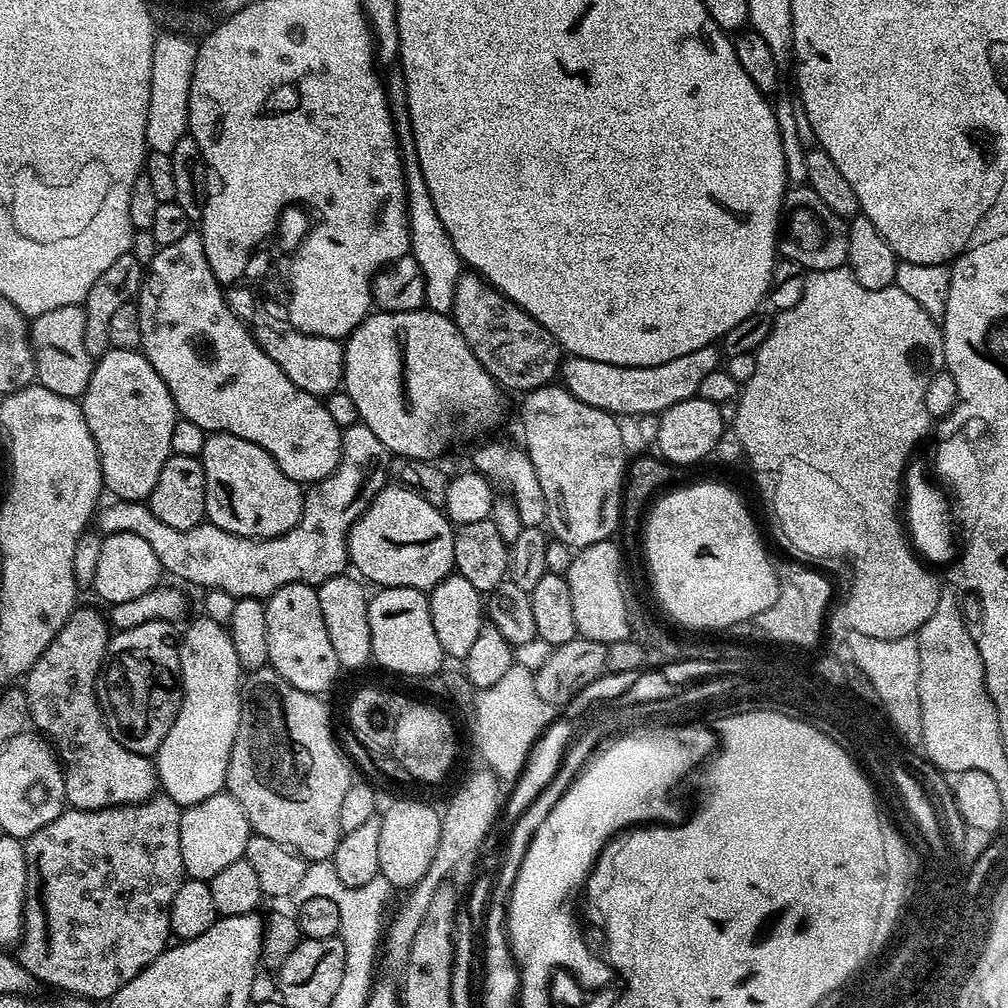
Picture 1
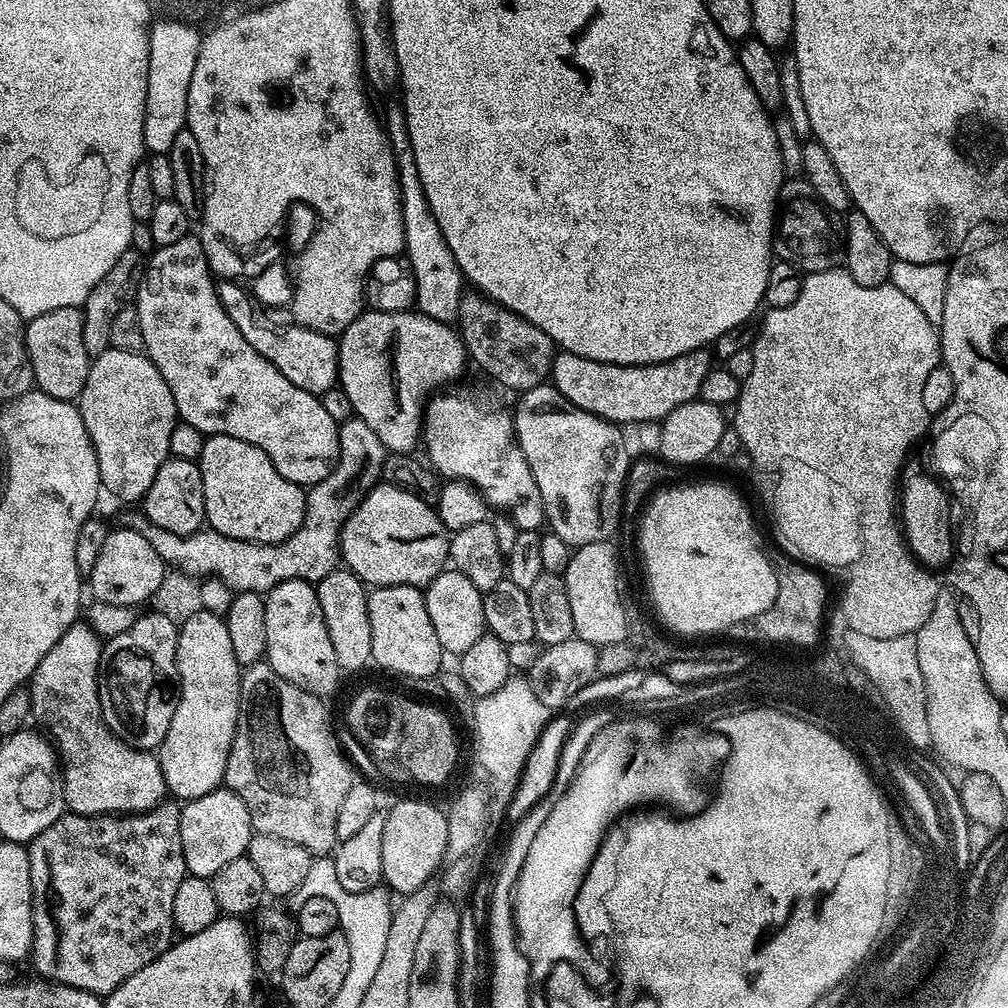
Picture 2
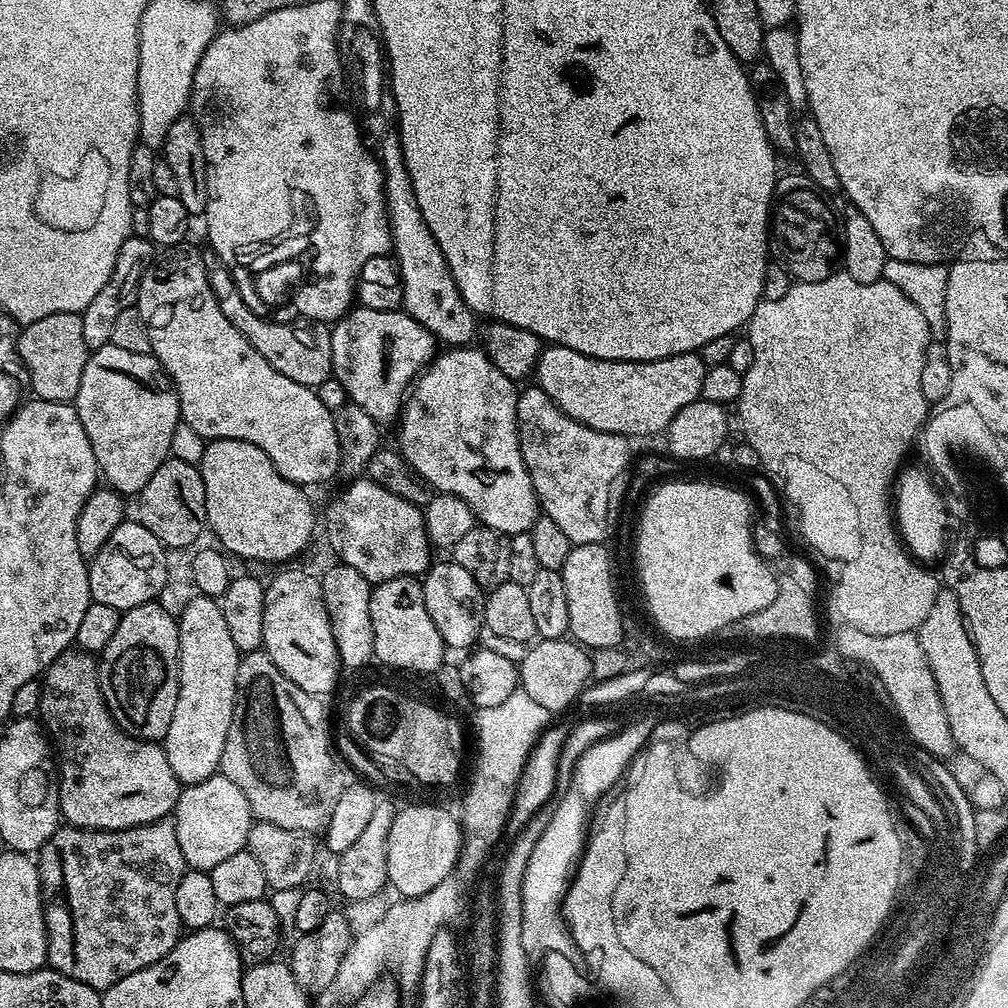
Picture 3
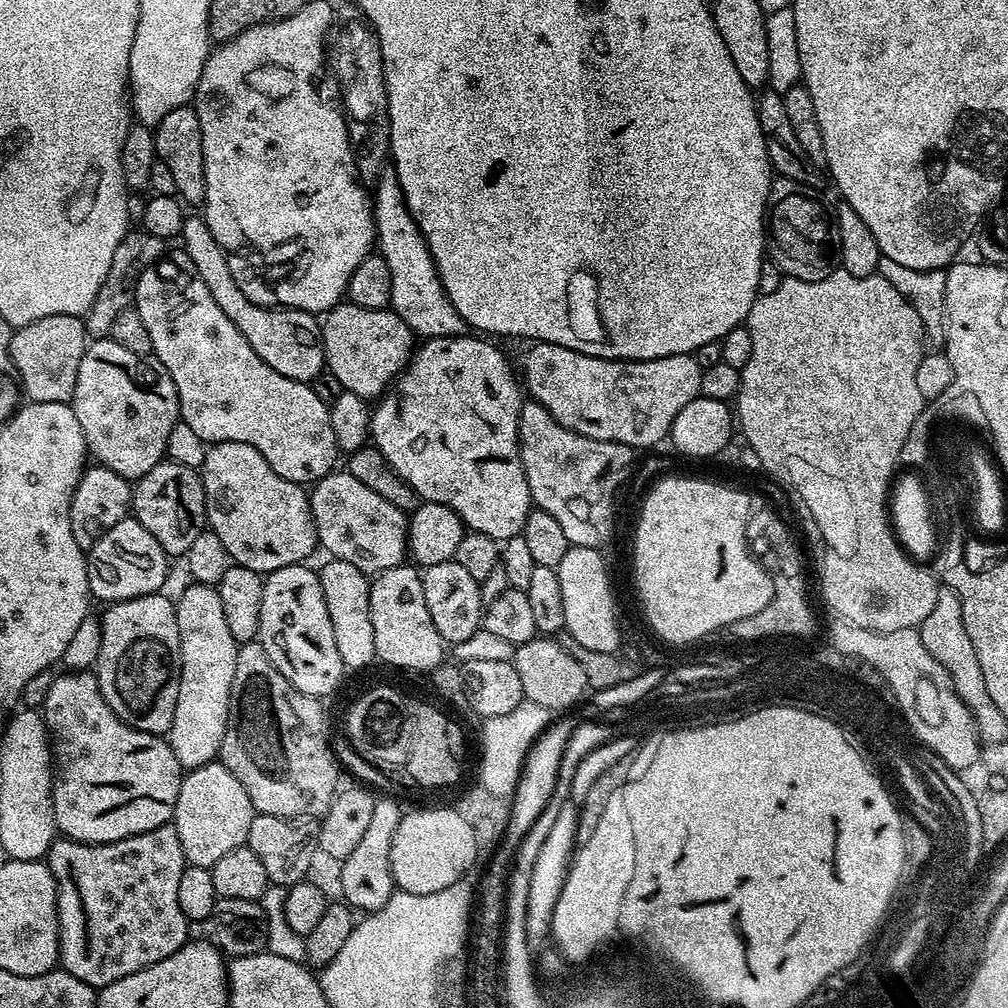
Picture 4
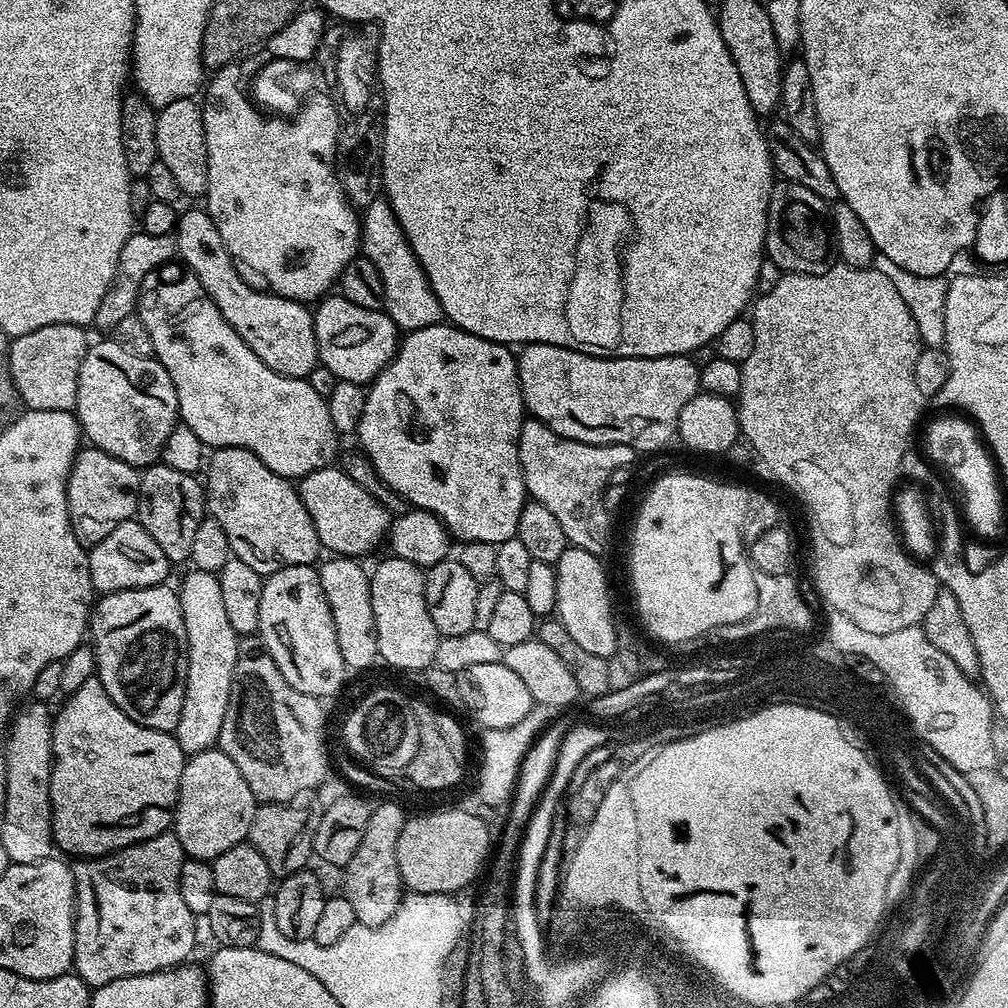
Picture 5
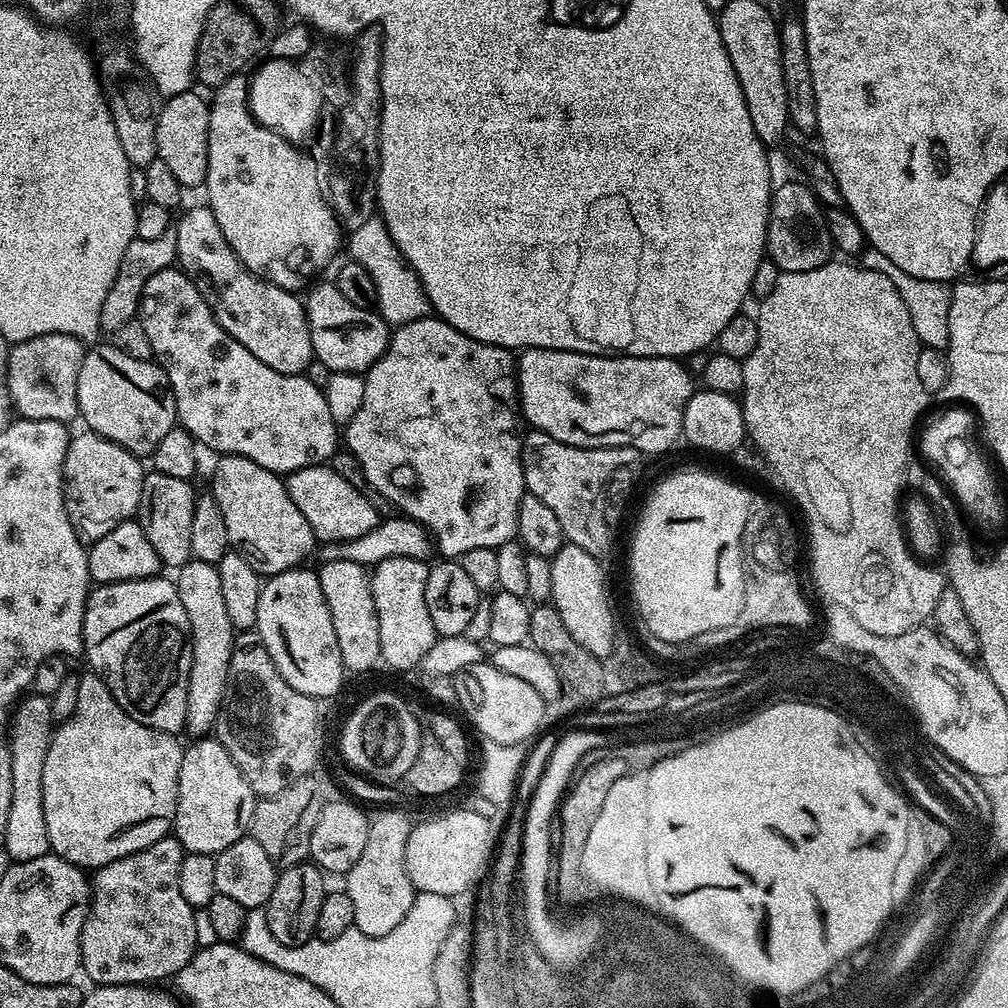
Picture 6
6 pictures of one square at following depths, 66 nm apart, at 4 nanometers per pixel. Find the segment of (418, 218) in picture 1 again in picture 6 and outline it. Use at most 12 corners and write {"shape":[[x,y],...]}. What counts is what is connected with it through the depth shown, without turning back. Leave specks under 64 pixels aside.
{"shape":[[379,215],[348,232],[346,252],[374,278],[387,324],[429,315],[420,279]]}

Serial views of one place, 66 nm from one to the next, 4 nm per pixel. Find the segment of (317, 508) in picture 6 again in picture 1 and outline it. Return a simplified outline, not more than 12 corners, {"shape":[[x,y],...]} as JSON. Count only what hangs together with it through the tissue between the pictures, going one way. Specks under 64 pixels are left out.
{"shape":[[385,486],[348,532],[351,567],[429,592],[455,567],[454,526]]}

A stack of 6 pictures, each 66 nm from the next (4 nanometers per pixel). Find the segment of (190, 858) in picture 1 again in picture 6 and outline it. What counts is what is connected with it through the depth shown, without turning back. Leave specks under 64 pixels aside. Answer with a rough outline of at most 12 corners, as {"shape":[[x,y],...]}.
{"shape":[[219,740],[184,748],[174,835],[215,856],[258,797]]}

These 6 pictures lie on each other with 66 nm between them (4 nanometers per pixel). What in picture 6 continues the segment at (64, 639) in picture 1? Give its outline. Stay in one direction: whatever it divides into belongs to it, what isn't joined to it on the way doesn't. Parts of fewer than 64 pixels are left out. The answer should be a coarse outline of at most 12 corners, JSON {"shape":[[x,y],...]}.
{"shape":[[85,671],[42,766],[49,849],[95,870],[173,831],[184,748]]}

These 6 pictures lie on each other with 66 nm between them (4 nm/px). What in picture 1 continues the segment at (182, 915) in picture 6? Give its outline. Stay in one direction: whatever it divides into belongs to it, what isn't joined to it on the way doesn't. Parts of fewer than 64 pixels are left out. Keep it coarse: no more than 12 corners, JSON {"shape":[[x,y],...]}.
{"shape":[[163,794],[27,837],[20,965],[111,1000],[169,947]]}

